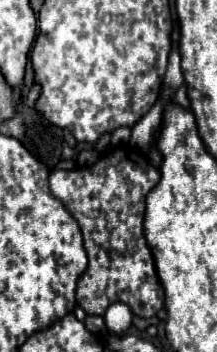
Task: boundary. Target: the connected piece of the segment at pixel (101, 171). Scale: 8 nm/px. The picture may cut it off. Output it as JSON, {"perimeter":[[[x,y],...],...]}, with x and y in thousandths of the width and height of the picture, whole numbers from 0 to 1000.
{"perimeter":[[[521,426],[447,466],[373,483],[253,483],[226,500],[235,551],[290,574],[318,608],[355,625],[382,699],[401,716],[401,761],[355,795],[355,858],[401,892],[475,898],[530,858],[567,858],[622,898],[696,903],[760,858],[760,830],[733,801],[696,705],[659,665],[668,574],[613,574],[604,540],[650,528],[677,551],[742,506],[733,477],[677,460],[613,426]]]}

